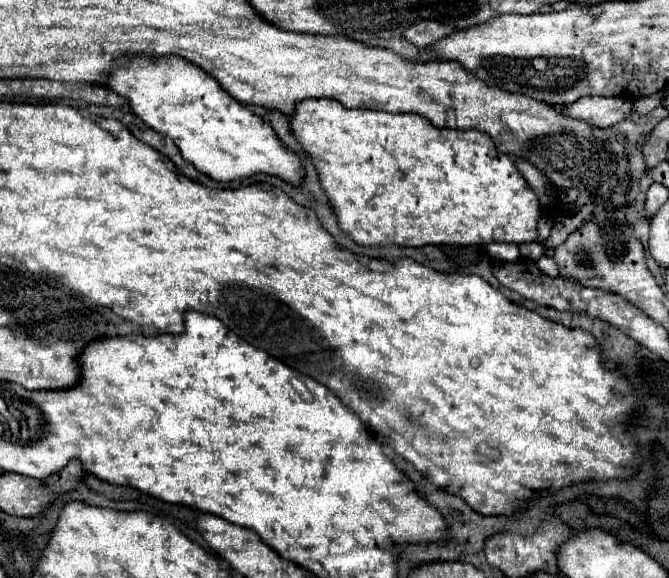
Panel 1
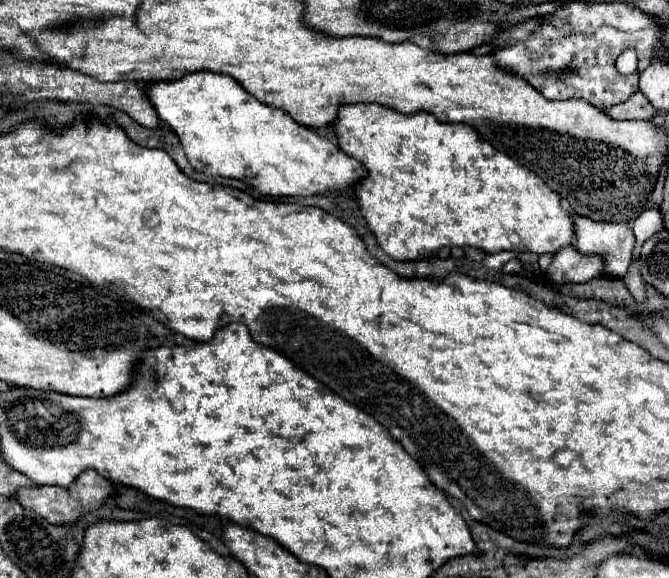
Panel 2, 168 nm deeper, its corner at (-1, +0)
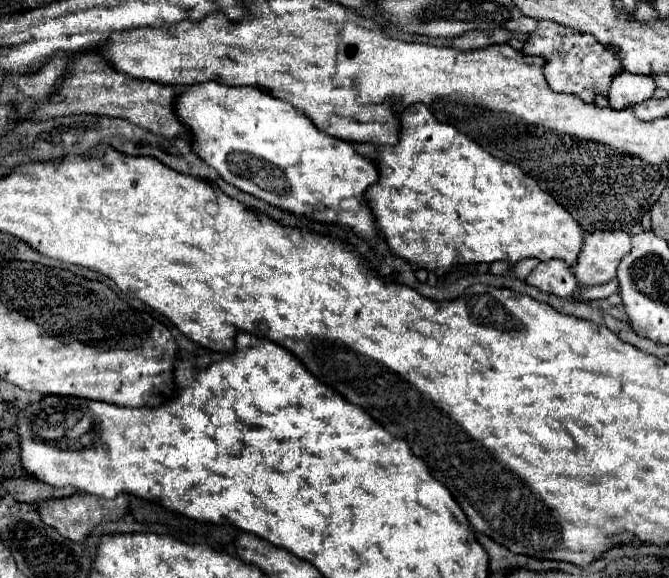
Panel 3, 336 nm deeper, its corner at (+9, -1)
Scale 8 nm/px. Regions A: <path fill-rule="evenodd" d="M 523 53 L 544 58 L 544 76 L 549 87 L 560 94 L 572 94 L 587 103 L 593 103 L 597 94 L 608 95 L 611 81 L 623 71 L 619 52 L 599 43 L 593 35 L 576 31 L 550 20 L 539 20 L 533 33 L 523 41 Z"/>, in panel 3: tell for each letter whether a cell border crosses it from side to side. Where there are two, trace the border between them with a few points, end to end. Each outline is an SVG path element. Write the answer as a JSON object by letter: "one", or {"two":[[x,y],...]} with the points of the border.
{"A":"one"}

